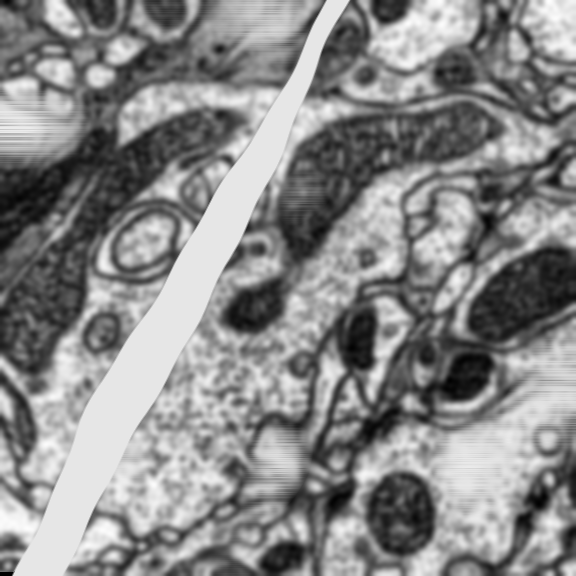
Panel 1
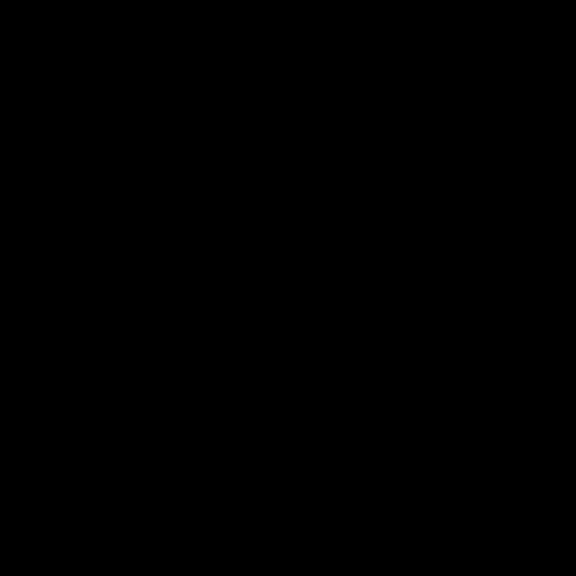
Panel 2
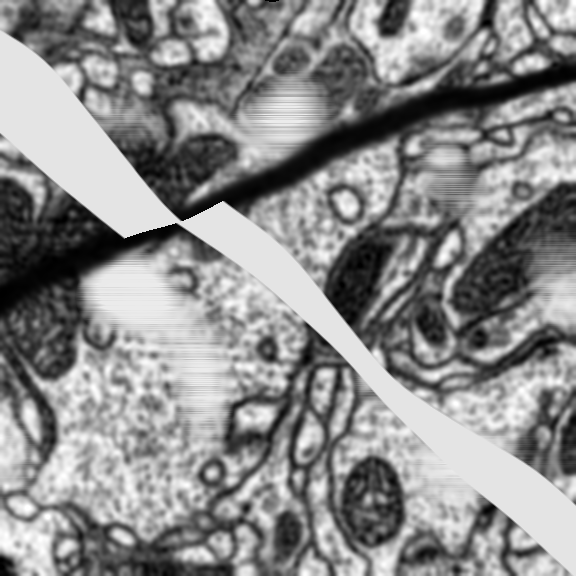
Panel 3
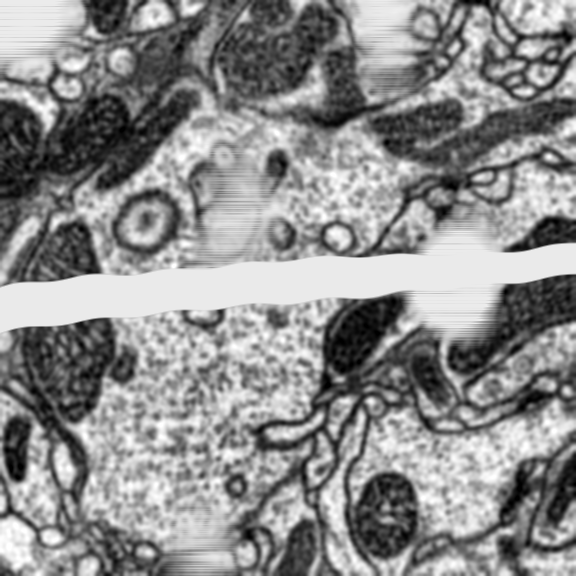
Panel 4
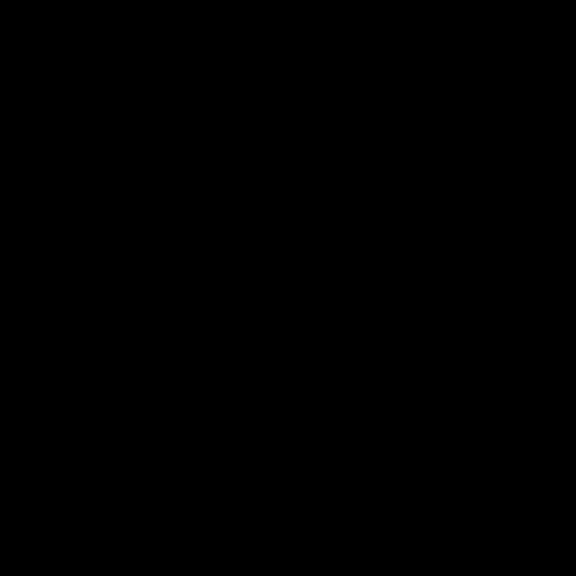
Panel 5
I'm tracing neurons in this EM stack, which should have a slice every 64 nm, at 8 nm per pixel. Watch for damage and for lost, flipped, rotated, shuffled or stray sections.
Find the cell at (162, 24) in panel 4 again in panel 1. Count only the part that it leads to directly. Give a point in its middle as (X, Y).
(118, 53)

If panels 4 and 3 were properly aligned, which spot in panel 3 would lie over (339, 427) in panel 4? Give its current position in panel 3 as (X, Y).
(326, 401)

